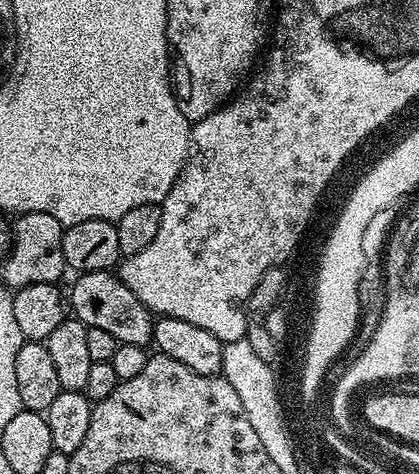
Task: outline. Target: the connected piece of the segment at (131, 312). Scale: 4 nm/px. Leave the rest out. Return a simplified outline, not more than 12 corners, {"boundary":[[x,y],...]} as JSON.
{"boundary":[[111,271],[81,273],[70,312],[147,347],[153,313]]}

